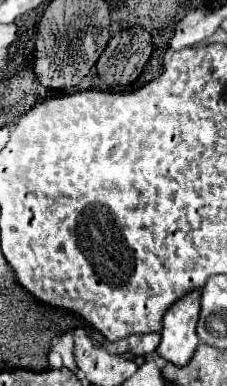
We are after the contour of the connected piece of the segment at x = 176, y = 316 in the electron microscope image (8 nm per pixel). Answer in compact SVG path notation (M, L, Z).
M191 290L171 304L163 316L159 356L183 366L191 360L197 348L197 320L201 308L201 290Z

